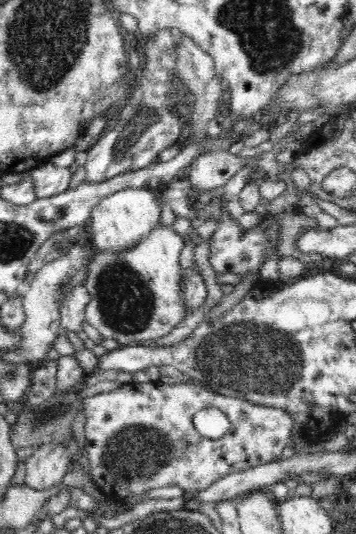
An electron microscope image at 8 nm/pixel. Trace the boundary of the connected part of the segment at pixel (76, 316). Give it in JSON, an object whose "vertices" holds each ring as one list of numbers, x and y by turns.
{"vertices":[[77,285,71,292,63,297,59,307,61,314,60,327,69,331,79,331,85,319,85,309,89,303,89,294,84,285]]}

